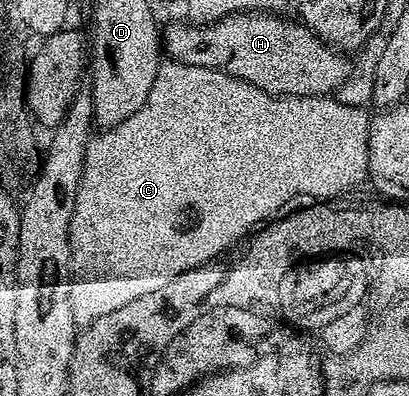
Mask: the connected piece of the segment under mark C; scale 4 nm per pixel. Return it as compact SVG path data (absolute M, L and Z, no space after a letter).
M178 61L163 64L162 70L156 75L156 87L152 87L152 95L148 95L148 103L144 103L144 107L140 107L140 111L136 111L132 119L120 123L114 129L99 132L90 139L82 190L78 196L76 215L70 228L72 315L78 326L85 327L96 323L104 319L104 315L112 315L112 311L120 311L120 307L128 307L128 303L136 303L136 299L144 299L144 295L160 291L160 287L172 283L174 279L188 271L211 264L215 259L221 258L218 256L225 249L232 248L242 236L245 238L251 231L257 230L263 223L281 214L283 212L281 209L289 201L294 201L297 197L338 199L341 198L338 197L341 193L356 188L361 181L365 182L370 175L371 114L366 114L364 110L357 109L354 105L345 105L342 101L334 100L338 99L330 95L274 97L271 93L265 93L252 87L248 82L241 81L238 77L229 77L220 71L181 65Z

